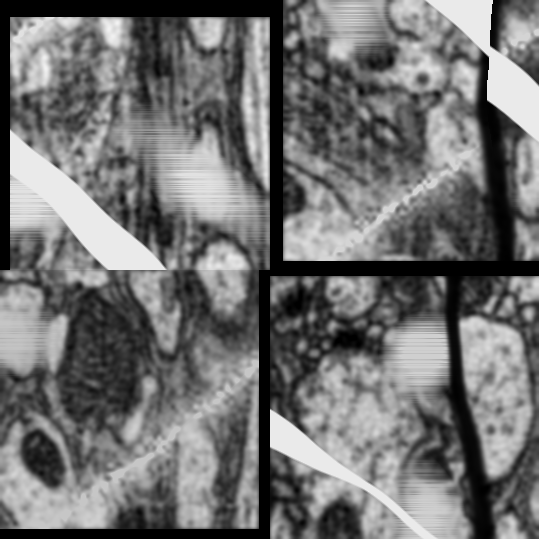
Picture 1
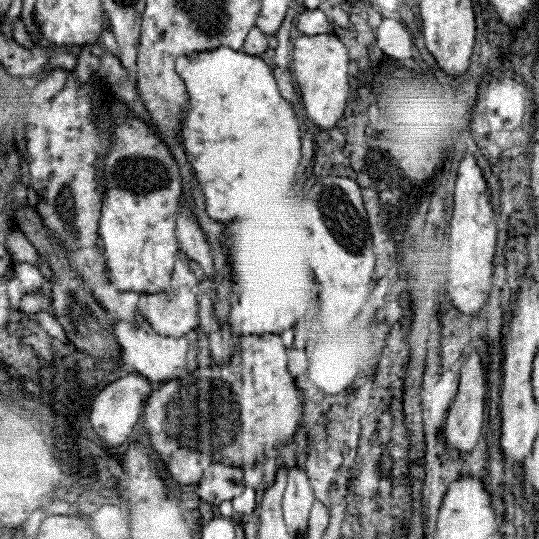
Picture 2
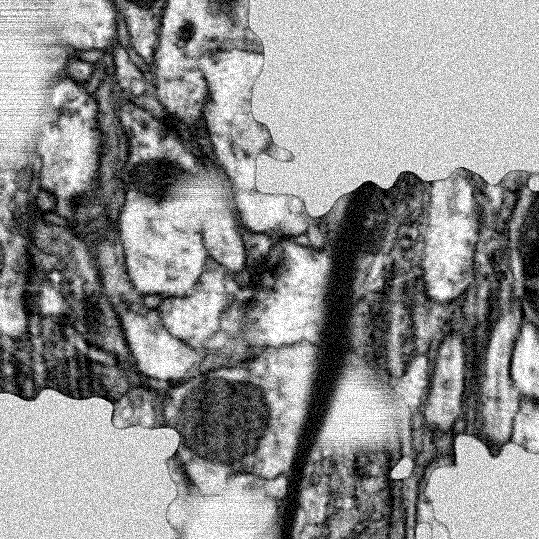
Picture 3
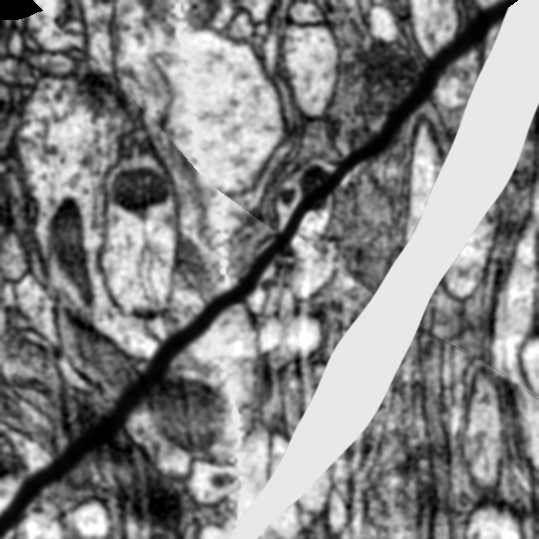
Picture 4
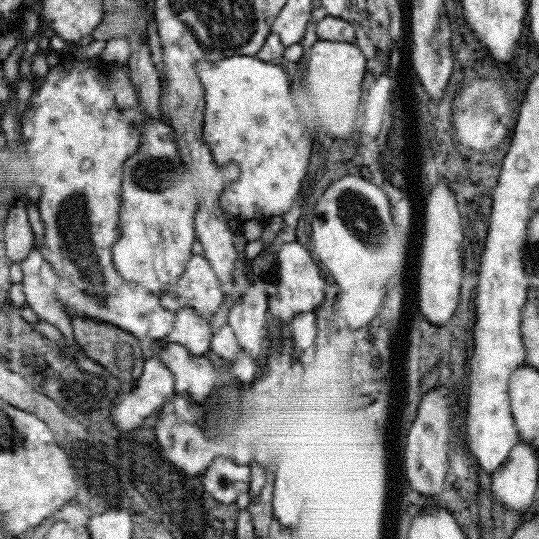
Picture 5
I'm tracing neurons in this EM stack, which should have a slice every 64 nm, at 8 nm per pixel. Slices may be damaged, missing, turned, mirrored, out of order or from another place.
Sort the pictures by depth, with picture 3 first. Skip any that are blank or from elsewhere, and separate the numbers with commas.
3, 2, 4, 5, 1

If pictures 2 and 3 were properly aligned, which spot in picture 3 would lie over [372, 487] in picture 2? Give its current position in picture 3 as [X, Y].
[352, 483]

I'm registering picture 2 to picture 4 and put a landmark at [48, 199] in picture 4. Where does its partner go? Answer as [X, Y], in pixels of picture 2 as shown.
[46, 182]

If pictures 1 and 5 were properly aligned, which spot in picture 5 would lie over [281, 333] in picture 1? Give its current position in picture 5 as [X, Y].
[7, 49]

